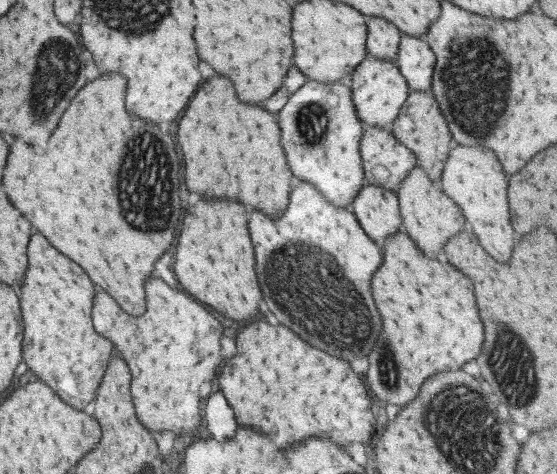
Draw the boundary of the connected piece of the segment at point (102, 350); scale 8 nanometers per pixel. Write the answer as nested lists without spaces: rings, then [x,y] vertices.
[[[36,233],[28,245],[28,271],[20,305],[24,317],[24,363],[68,405],[84,409],[96,395],[114,345],[100,337],[92,327],[92,281],[78,265],[68,257],[62,257],[62,253],[58,253],[40,233]]]

